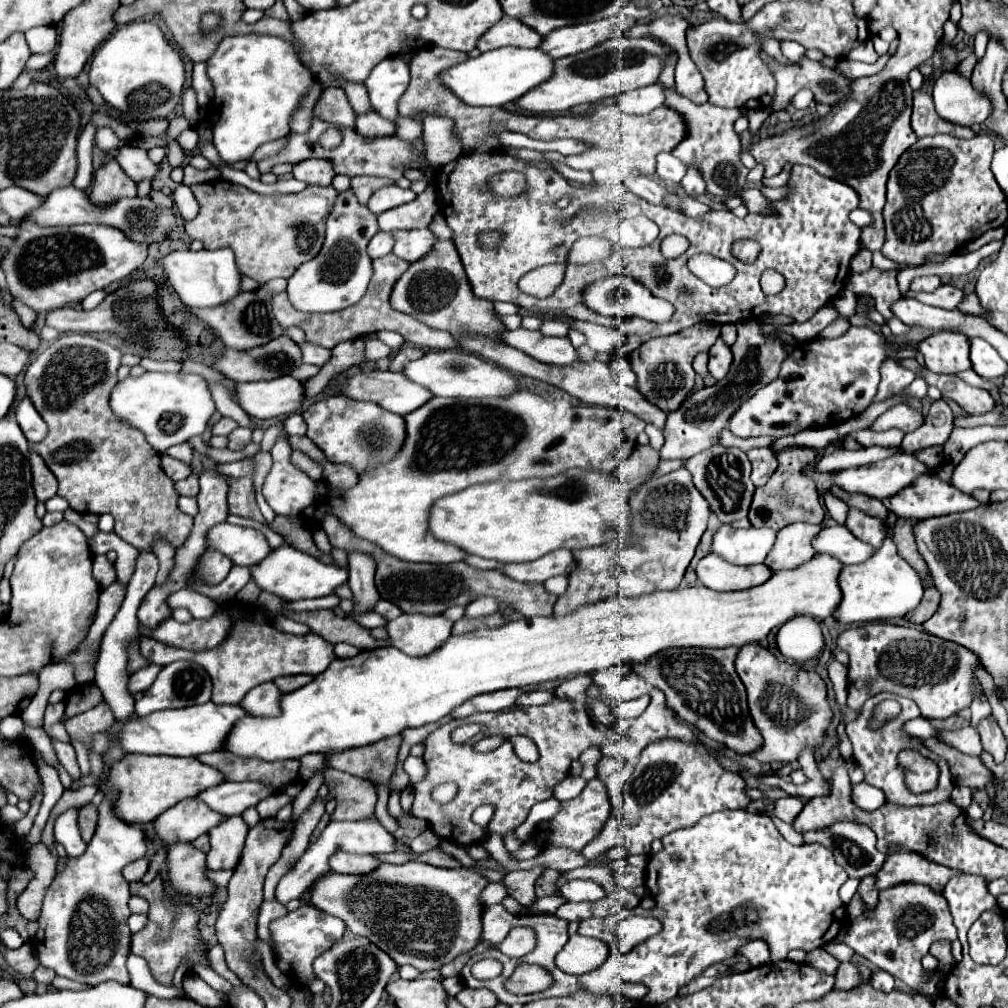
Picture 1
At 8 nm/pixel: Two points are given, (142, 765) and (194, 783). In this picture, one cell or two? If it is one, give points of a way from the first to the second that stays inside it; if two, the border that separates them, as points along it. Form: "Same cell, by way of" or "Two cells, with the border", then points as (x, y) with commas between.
Same cell, by way of (168, 773)

